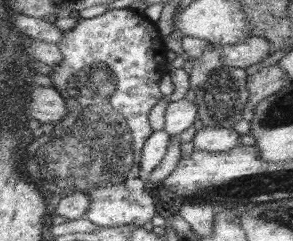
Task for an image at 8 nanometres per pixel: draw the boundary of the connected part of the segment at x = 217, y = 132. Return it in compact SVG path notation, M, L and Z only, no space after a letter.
M204 126L193 136L193 146L197 151L224 153L241 145L239 135L233 128Z

